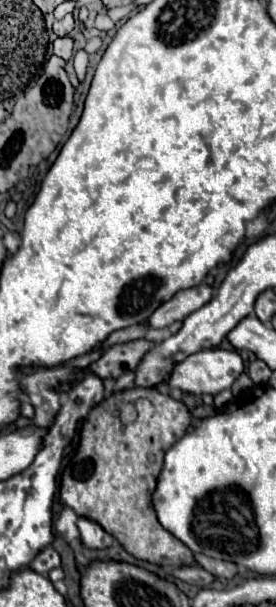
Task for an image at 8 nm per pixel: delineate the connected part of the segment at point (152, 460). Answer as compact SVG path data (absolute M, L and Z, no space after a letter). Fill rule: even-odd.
M131 387L105 399L103 403L99 403L89 411L89 417L81 431L81 443L73 453L73 457L69 459L67 469L63 469L61 503L75 509L77 515L97 521L137 559L145 559L165 567L197 565L187 545L183 545L179 539L175 539L167 529L159 525L159 519L151 503L151 495L155 491L157 477L163 467L163 455L179 437L185 435L189 423L191 423L189 409L181 401L175 401L173 397L159 393L157 389Z

